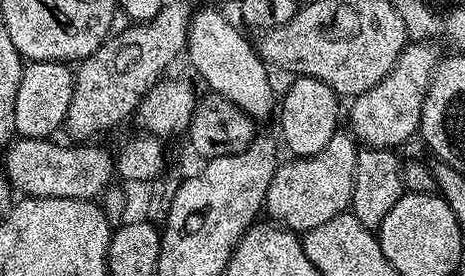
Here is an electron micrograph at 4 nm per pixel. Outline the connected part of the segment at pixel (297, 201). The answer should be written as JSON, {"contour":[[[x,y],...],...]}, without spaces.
{"contour":[[[337,130],[333,138],[329,138],[325,150],[316,155],[294,157],[288,159],[289,162],[280,163],[266,190],[266,215],[269,214],[268,217],[280,227],[302,234],[346,211],[351,205],[353,171],[356,170],[359,151],[350,131]]]}

